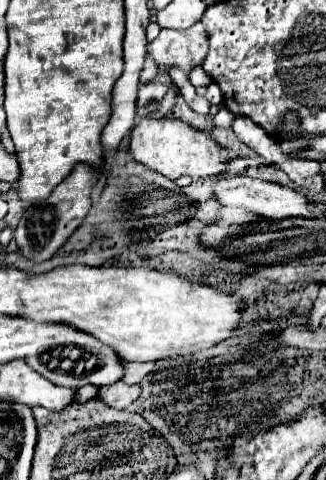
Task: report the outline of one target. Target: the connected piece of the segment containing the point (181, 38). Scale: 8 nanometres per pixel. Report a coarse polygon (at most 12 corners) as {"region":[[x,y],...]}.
{"region":[[201,23],[189,31],[161,31],[147,43],[159,73],[189,75],[209,51]]}

